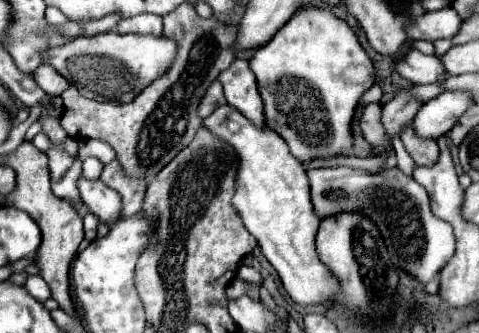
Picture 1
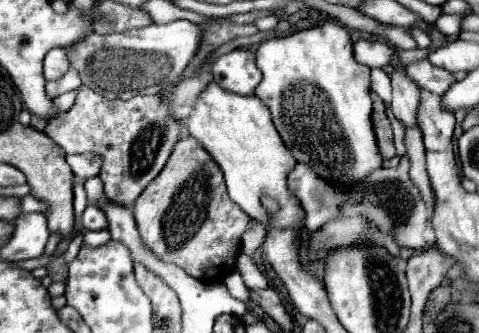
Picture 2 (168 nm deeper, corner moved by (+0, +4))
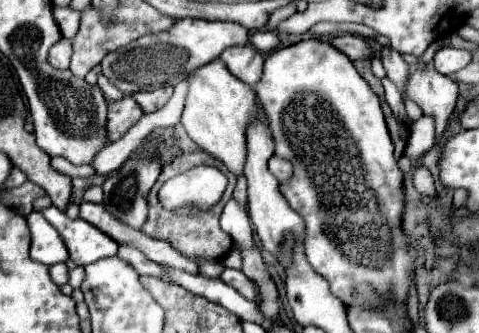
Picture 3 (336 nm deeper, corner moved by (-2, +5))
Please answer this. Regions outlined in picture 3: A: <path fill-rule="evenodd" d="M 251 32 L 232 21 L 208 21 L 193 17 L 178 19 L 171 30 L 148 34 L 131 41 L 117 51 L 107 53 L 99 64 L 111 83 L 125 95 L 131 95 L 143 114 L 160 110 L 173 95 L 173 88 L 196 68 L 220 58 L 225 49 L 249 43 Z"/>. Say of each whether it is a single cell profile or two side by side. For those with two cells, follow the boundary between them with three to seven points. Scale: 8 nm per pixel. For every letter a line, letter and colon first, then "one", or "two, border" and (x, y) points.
A: two, border (172, 88), (167, 84), (153, 90), (140, 90), (130, 94)

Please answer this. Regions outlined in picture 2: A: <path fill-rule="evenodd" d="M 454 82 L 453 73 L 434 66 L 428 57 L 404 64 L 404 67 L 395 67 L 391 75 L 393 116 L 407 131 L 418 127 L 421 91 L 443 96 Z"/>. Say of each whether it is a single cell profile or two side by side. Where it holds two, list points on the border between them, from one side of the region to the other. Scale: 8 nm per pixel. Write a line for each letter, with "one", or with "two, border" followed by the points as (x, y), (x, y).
A: two, border (403, 67), (402, 69), (406, 76), (420, 91)

